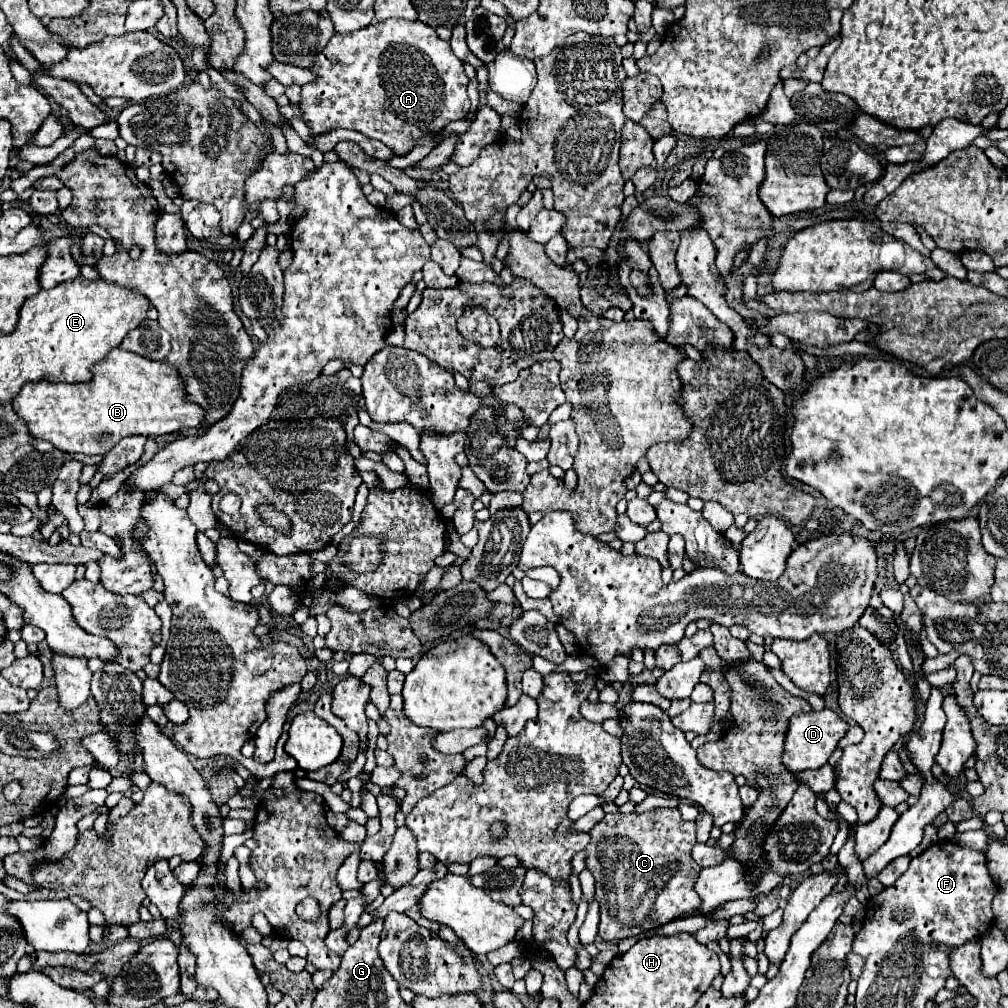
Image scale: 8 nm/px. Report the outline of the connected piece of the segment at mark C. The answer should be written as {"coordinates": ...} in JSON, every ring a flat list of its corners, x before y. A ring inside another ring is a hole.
{"coordinates":[[651,809,647,813,609,813,591,831,587,845,587,869,597,881,597,897,601,901,599,937,603,941,619,941,625,937,637,937,649,929,657,929,669,921,693,917,701,909,701,899,695,893,695,883,701,867,693,863,691,849,697,843,695,823,683,821,677,809]]}

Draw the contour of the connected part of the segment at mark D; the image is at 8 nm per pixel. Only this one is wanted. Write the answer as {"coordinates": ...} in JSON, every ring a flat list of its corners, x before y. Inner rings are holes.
{"coordinates":[[831,709,793,715,793,719,789,719,789,727,785,733,785,751,781,755,781,763,791,773,807,771,807,769,819,769,821,765,827,763,829,755,835,751,839,739,847,733,847,729,849,729,849,723,845,719,841,719]]}

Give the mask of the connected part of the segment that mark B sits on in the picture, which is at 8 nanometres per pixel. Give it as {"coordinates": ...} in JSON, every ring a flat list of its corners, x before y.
{"coordinates":[[113,349,103,361,91,367,91,379,77,385,65,383,27,383,11,401,13,411,27,423,29,433,35,439,45,439,53,447,65,453,83,453,83,455,105,455,109,453,123,437,127,435,167,435,181,429,199,427,203,419,203,411,185,399,185,391,181,387,181,375,177,375,175,367,169,367,163,361,149,361,145,357,127,353,123,349]]}

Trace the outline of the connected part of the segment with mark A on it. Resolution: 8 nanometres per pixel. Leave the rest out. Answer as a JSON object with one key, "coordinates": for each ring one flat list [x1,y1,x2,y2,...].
{"coordinates":[[387,19,349,35,333,35,317,55,311,71,315,73,315,81,301,87,299,109,313,137,343,127,385,143,393,155,407,155,421,137,437,135,447,123,463,119,469,111,469,79,463,63,453,55,449,41,443,41,435,29,421,21]]}

